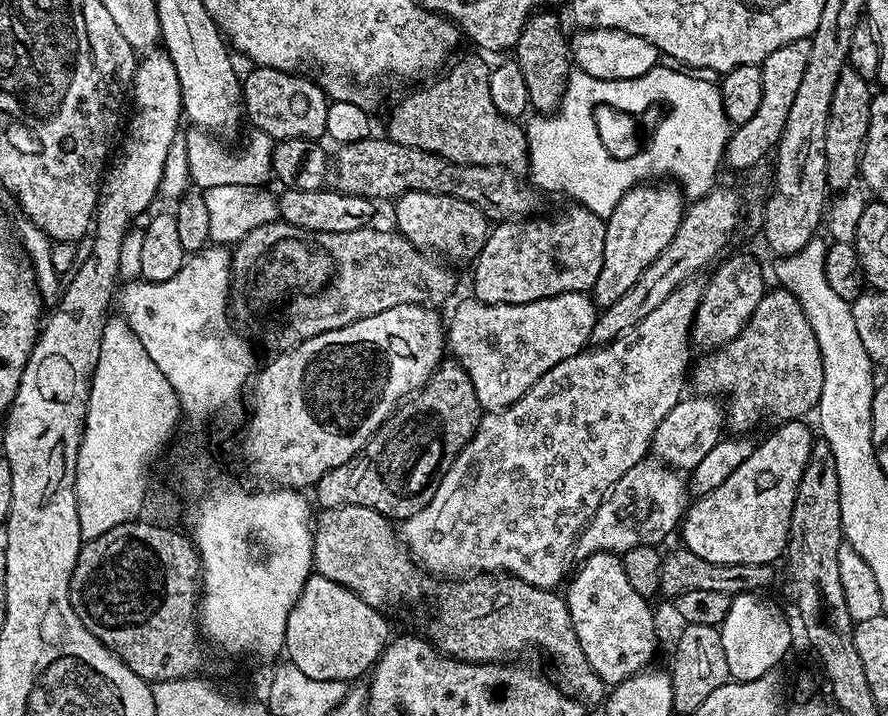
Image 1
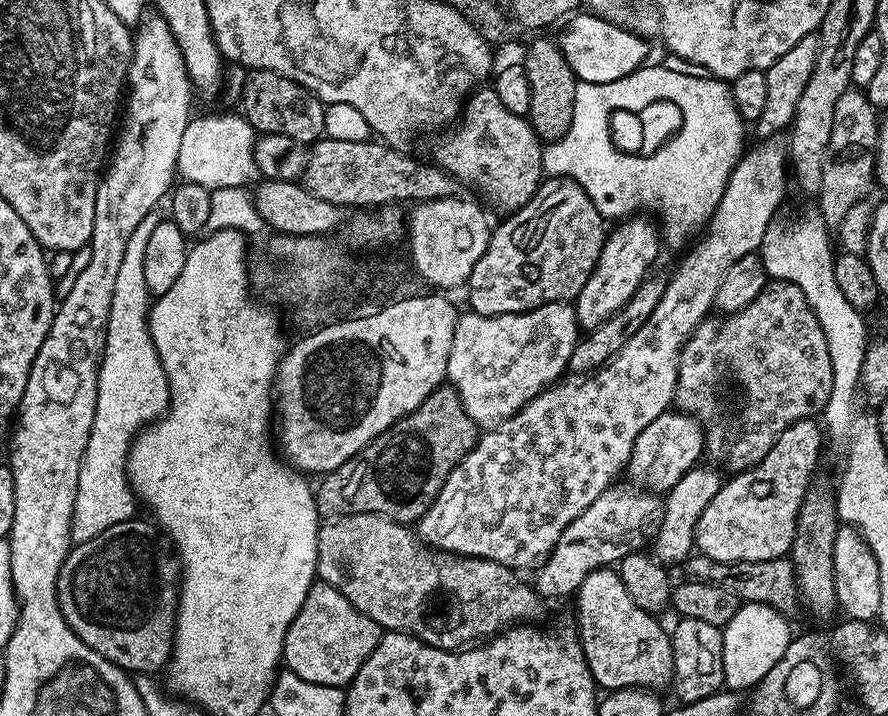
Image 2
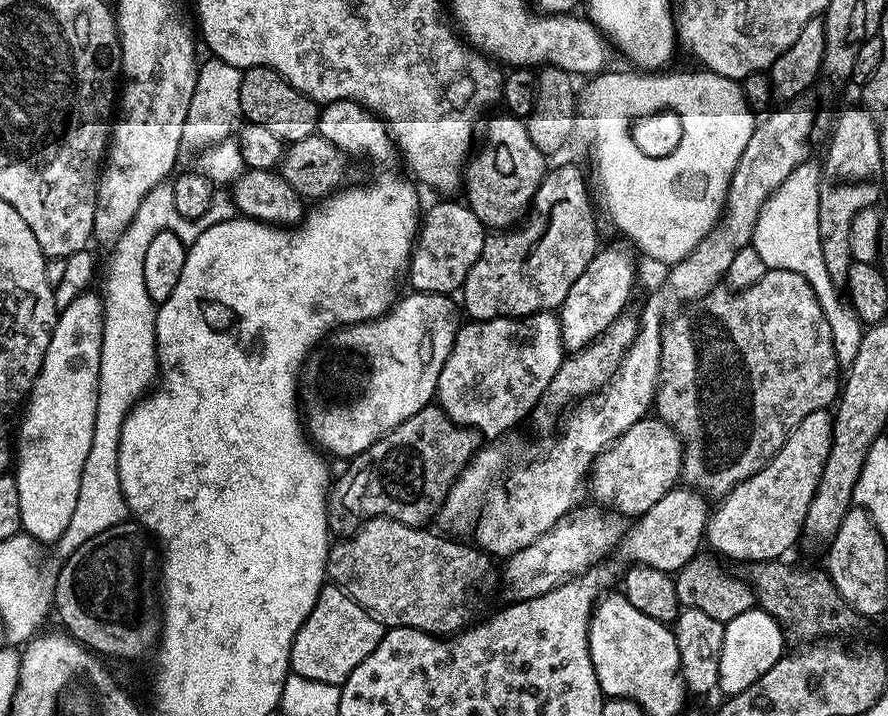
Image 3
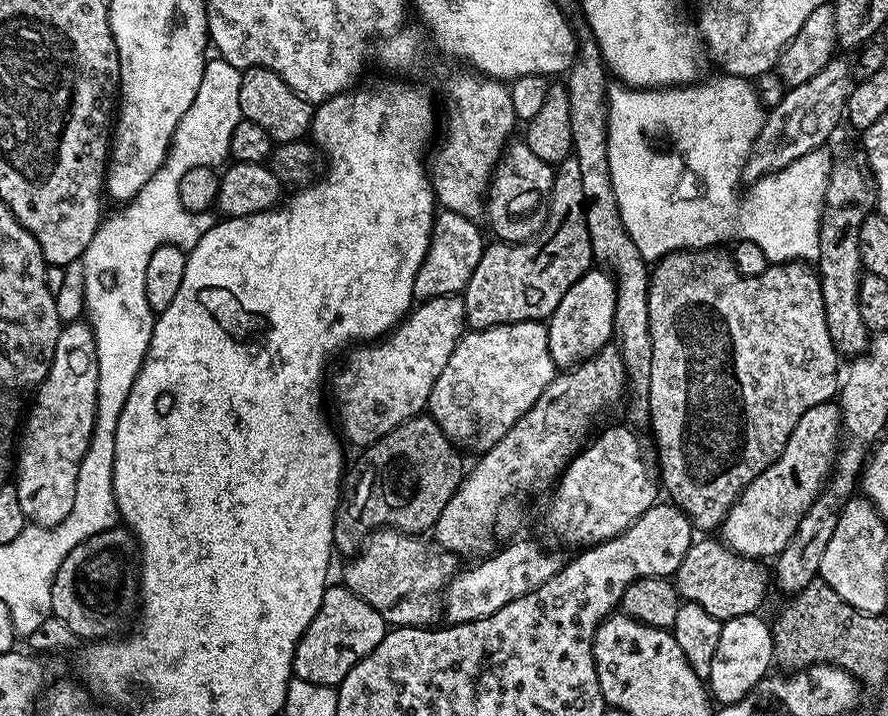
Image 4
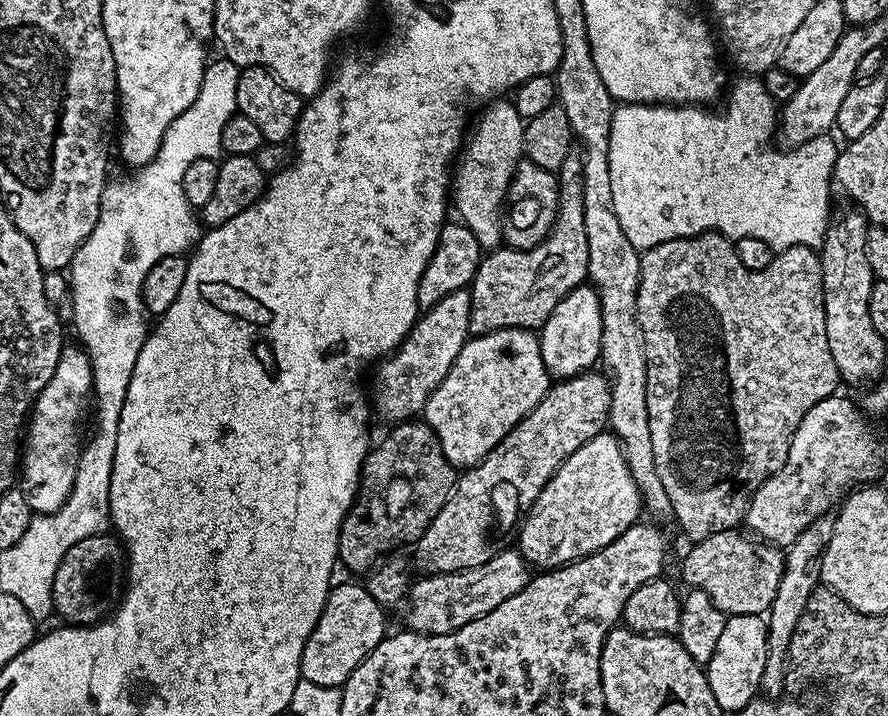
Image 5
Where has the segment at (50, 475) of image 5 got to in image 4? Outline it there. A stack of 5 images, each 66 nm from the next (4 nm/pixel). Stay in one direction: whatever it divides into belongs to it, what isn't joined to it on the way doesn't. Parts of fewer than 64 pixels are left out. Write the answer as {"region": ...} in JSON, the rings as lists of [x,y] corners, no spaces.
{"region":[[[80,320],[73,324],[65,323],[61,327],[58,346],[54,346],[52,365],[34,393],[30,411],[22,424],[24,437],[21,440],[19,437],[18,440],[18,467],[14,472],[18,502],[22,502],[24,515],[31,523],[42,524],[45,528],[60,524],[62,518],[66,518],[66,514],[70,514],[74,507],[78,470],[92,441],[92,431],[96,425],[96,339],[92,325]]]}

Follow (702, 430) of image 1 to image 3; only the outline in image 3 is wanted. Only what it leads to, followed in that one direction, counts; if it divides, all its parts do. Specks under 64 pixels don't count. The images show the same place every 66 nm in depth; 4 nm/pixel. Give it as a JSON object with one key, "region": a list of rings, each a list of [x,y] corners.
{"region":[[[645,418],[634,422],[630,430],[626,430],[608,448],[597,456],[590,469],[590,496],[593,496],[595,503],[600,506],[607,506],[615,510],[625,518],[638,518],[650,506],[654,506],[665,496],[671,488],[677,487],[681,479],[680,466],[682,464],[682,454],[684,445],[674,434],[670,426],[659,418]]]}

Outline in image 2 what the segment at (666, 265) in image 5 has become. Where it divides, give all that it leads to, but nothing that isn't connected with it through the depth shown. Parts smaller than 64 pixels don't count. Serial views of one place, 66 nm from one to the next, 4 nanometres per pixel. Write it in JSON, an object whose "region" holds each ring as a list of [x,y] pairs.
{"region":[[[769,282],[758,298],[740,312],[720,318],[724,320],[712,319],[701,320],[680,351],[674,404],[703,428],[706,456],[717,460],[712,461],[717,465],[725,464],[729,473],[735,474],[764,458],[782,430],[794,422],[810,420],[823,413],[830,398],[834,374],[830,366],[830,350],[826,350],[826,334],[822,334],[822,326],[818,326],[818,318],[814,310],[810,310],[806,294],[790,282]]]}

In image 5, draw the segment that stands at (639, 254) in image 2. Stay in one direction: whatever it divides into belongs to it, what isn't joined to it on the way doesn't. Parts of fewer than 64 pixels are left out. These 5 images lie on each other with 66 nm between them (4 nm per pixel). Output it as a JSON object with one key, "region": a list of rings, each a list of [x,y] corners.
{"region":[[[585,282],[579,288],[570,290],[570,294],[566,294],[566,298],[554,306],[538,335],[542,362],[549,377],[562,381],[589,371],[599,361],[602,346],[602,310],[596,289],[591,283]]]}

